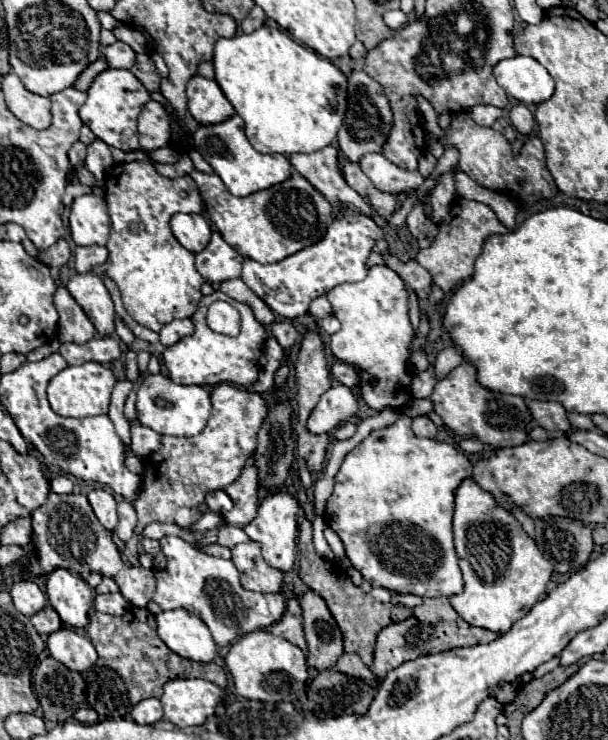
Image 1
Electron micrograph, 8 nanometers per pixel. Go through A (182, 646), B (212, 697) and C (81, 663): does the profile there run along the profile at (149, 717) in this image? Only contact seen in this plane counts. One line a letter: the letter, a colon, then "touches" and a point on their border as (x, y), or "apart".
A: apart
B: touches (161, 708)
C: apart

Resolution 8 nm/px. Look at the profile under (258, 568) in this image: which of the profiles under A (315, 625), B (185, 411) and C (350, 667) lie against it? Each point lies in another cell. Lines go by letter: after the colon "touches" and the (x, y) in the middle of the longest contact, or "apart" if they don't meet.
A: apart
B: apart
C: apart

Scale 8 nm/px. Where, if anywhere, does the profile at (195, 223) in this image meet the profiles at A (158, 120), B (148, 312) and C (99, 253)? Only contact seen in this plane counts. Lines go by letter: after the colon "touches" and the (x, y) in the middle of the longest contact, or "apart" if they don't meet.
A: apart
B: touches (173, 233)
C: apart

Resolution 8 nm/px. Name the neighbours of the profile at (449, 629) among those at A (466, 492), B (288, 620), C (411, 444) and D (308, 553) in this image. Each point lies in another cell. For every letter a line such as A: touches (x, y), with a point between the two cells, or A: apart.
A: touches (468, 622)
B: apart
C: touches (436, 596)
D: touches (381, 630)

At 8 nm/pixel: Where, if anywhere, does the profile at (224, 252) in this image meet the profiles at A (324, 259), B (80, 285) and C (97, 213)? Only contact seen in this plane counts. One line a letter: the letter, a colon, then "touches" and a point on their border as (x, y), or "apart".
A: touches (242, 267)
B: apart
C: apart

